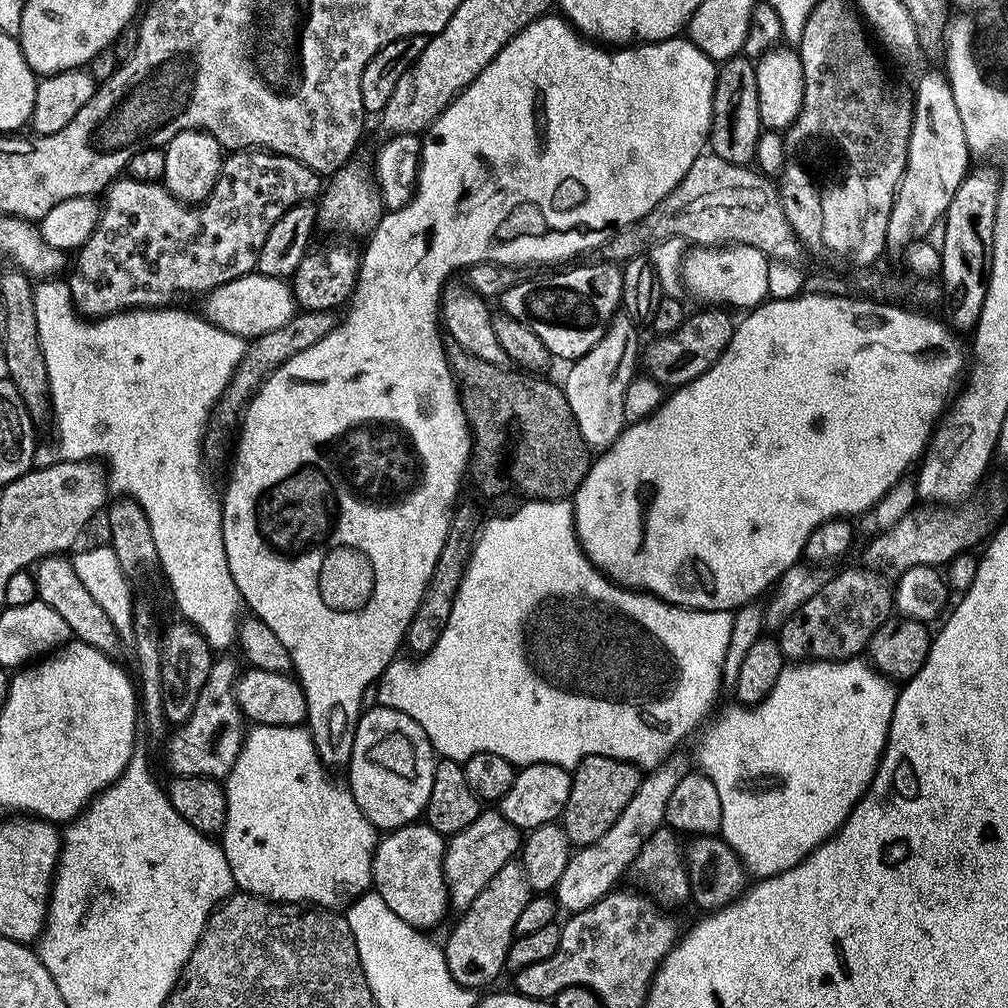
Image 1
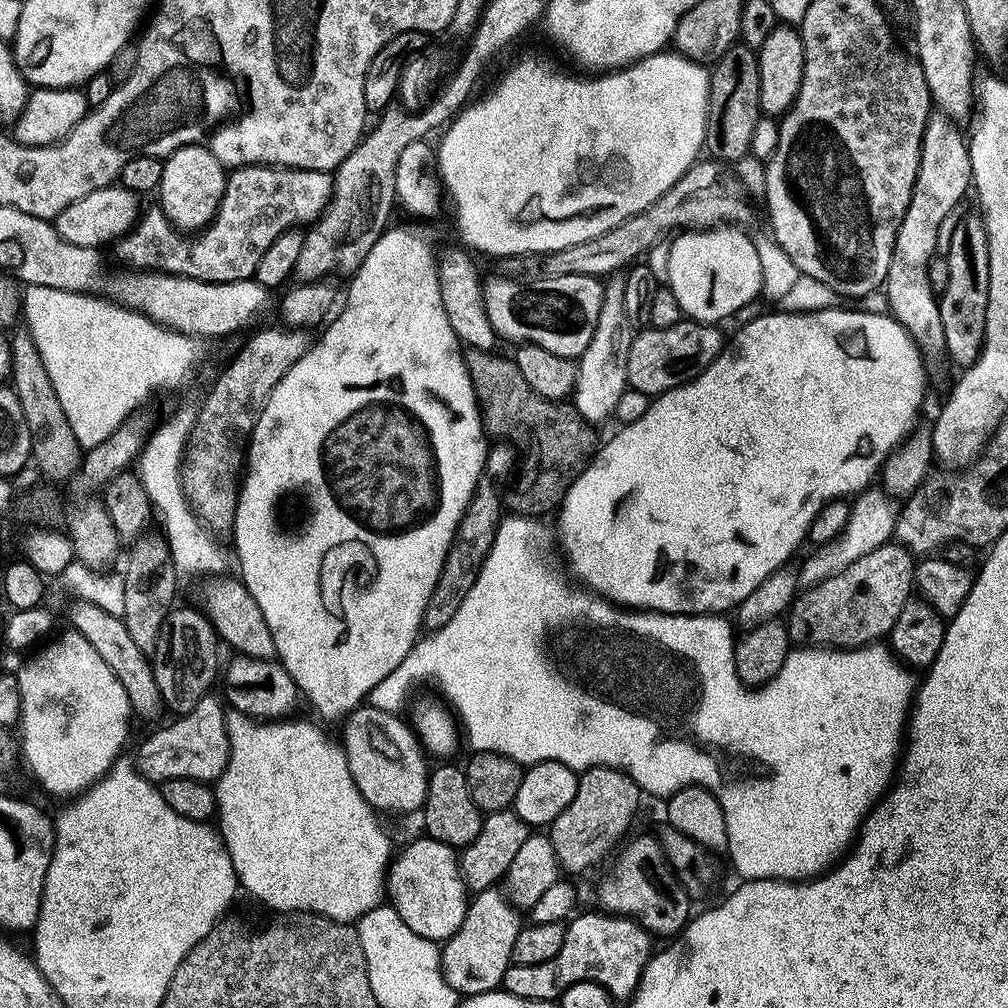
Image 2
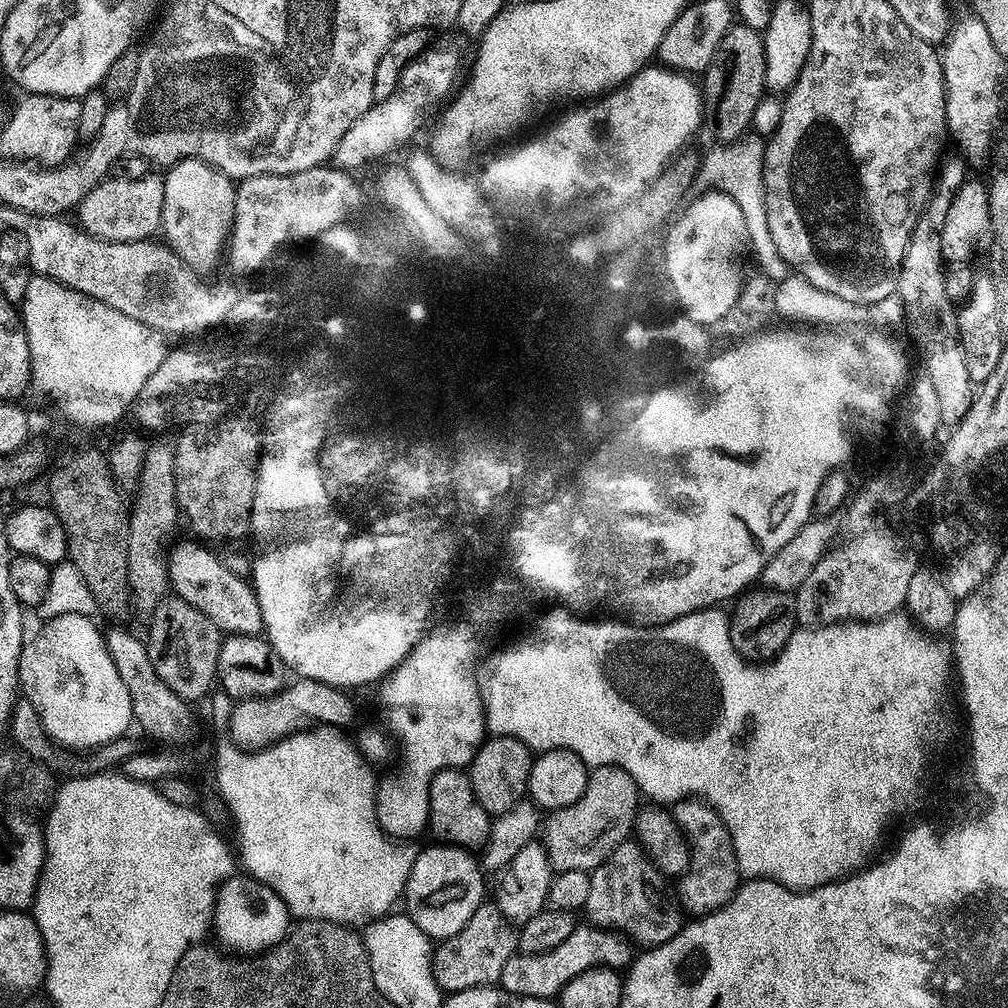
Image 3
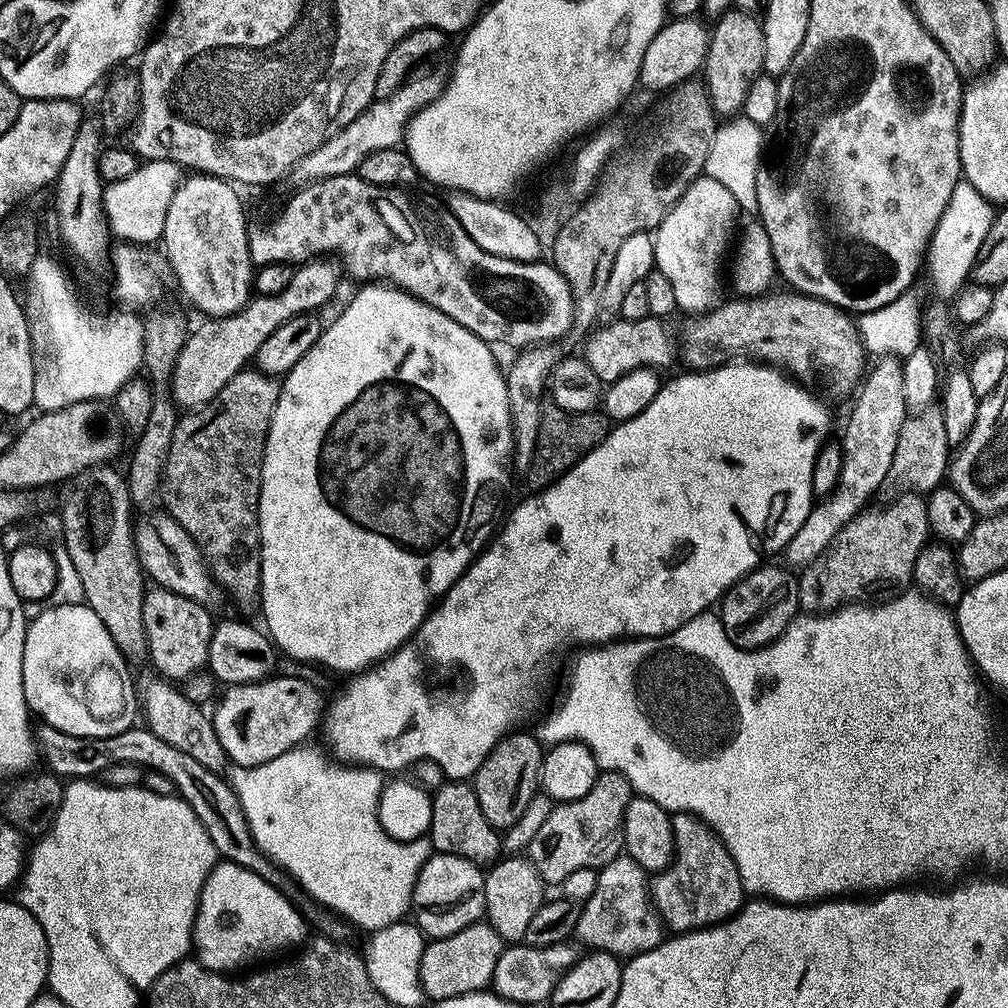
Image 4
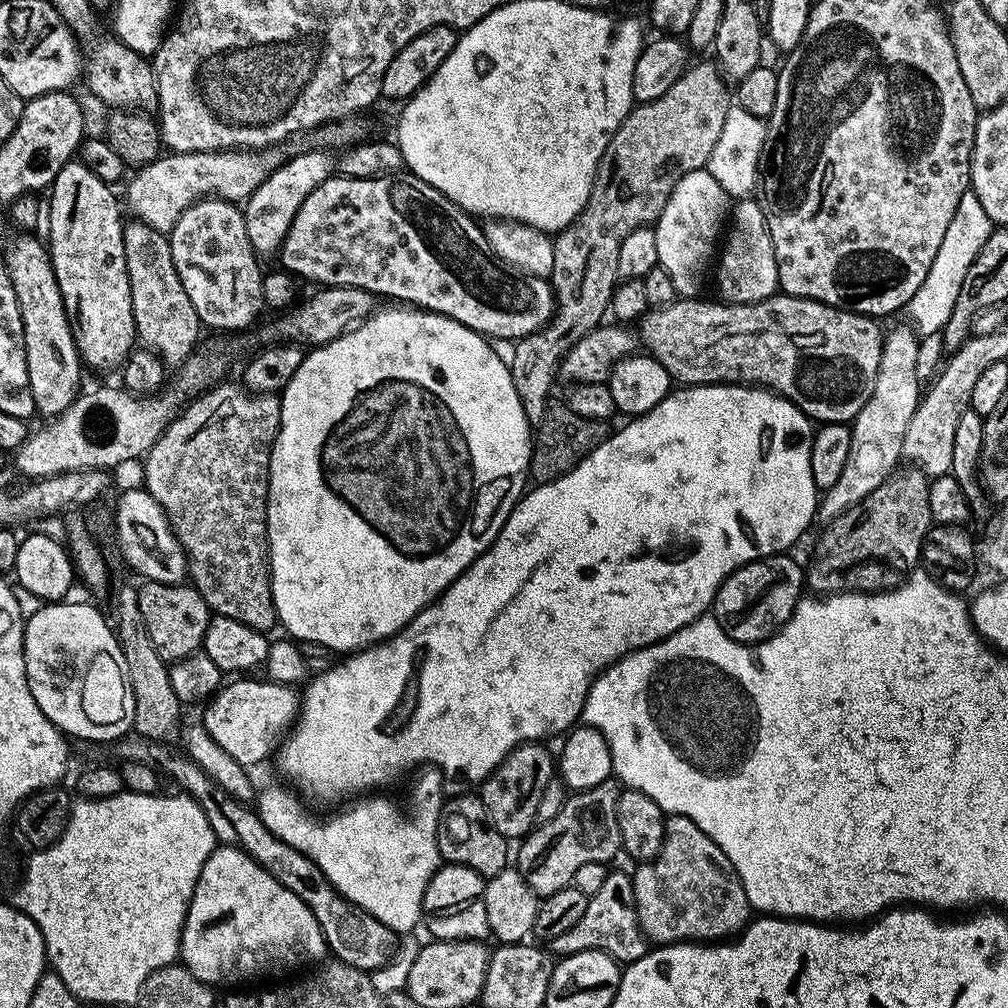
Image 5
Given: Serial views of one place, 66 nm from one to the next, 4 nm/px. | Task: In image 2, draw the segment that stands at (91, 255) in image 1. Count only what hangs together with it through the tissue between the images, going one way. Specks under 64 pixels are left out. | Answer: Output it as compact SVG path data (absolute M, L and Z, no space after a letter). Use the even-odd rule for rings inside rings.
M247 164L241 168L233 168L227 173L225 182L225 192L222 194L220 205L217 208L216 216L207 224L207 227L196 234L185 234L177 228L171 220L168 220L167 214L163 212L159 206L153 208L145 207L142 215L133 224L132 229L125 232L123 236L115 241L116 256L132 270L147 270L149 272L169 272L171 276L185 276L191 280L201 280L207 284L225 284L226 282L238 282L239 280L251 280L255 277L256 267L262 258L262 254L266 254L266 250L270 250L270 242L274 242L274 238L278 238L278 234L282 234L286 230L297 226L311 226L319 220L321 214L328 209L328 204L332 201L332 178L333 173L319 172L318 170L302 170L301 168L281 168L274 164Z

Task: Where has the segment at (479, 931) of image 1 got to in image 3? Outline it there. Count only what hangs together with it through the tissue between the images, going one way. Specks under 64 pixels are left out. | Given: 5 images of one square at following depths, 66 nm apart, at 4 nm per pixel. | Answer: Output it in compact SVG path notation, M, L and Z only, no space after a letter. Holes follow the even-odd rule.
M485 902L478 910L450 938L439 941L432 953L432 973L438 982L441 993L451 994L470 990L471 988L486 988L499 985L502 966L510 962L510 958L516 955L517 929L508 923L508 920L496 908L495 903Z

